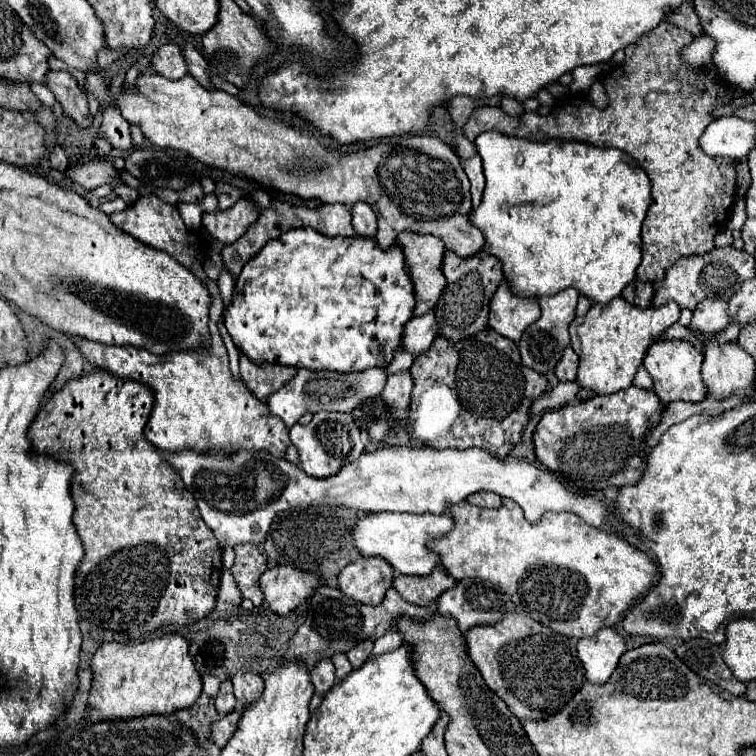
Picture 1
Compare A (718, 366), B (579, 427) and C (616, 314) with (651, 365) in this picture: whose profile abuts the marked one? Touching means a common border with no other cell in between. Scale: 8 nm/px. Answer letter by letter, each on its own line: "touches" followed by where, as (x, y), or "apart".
A: touches (701, 374)
B: touches (658, 398)
C: touches (646, 351)

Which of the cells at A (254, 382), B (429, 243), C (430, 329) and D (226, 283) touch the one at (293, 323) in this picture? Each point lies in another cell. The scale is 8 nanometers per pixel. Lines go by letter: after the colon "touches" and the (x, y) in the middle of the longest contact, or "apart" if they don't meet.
A: touches (267, 362)
B: touches (409, 277)
C: touches (403, 330)
D: touches (231, 292)

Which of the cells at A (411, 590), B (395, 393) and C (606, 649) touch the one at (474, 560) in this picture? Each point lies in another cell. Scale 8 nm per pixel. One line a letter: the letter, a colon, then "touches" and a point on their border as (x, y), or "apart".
A: touches (447, 572)
B: apart
C: touches (596, 633)

